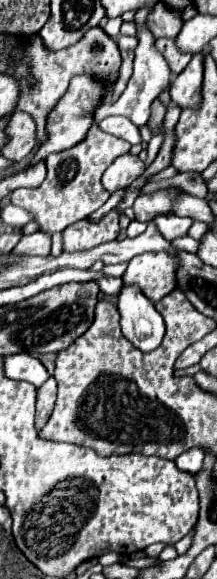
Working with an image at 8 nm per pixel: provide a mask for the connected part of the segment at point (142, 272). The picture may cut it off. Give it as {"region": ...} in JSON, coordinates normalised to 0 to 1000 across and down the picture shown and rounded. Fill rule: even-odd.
{"region":[[[774,434],[654,437],[599,447],[599,458],[562,482],[571,489],[645,492],[654,506],[719,523],[811,499],[820,461],[829,447]]]}

